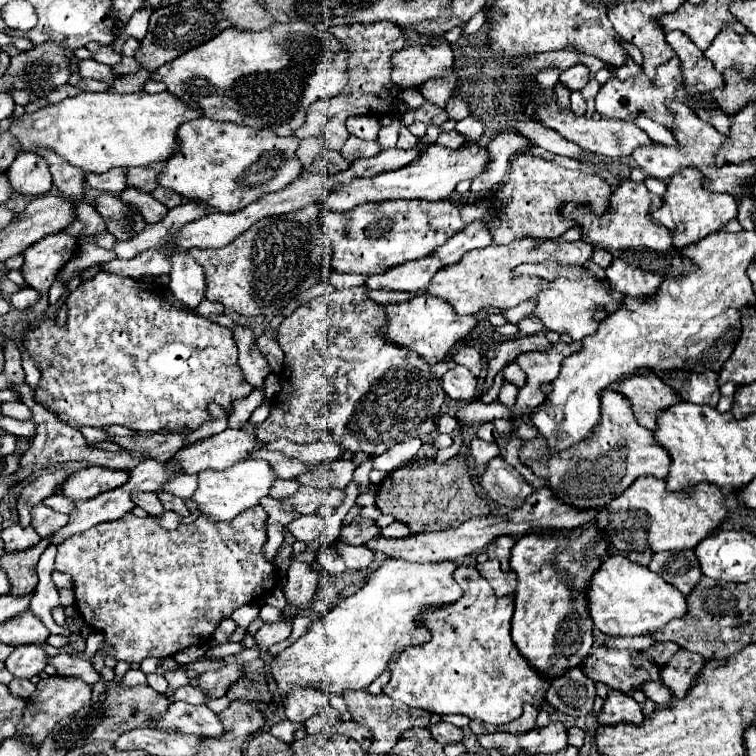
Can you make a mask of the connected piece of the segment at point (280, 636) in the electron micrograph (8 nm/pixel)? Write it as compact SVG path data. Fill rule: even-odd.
M275 622L275 624L261 626L255 632L255 642L257 642L257 646L269 648L277 642L283 642L289 634L291 634L291 622Z

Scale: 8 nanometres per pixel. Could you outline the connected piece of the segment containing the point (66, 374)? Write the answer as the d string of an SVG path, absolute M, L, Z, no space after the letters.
M97 272L91 280L85 280L75 292L71 292L67 296L67 326L59 328L57 326L57 316L41 316L37 318L33 324L29 324L23 330L23 342L27 344L27 352L33 358L35 366L41 372L41 382L35 388L35 400L37 404L41 404L43 408L47 408L49 412L53 412L63 424L71 426L71 428L83 428L83 426L95 426L95 428L103 428L103 426L127 426L139 432L177 432L177 430L197 430L203 422L207 422L209 418L209 410L207 406L211 402L219 404L227 414L233 410L233 402L241 400L245 396L251 394L251 386L243 380L241 368L237 364L237 346L233 340L233 332L225 326L219 326L211 320L205 320L201 316L197 316L193 310L183 308L183 304L173 302L169 306L169 290L167 286L155 284L155 282L145 282L145 280L131 280L131 278L121 278L109 272Z

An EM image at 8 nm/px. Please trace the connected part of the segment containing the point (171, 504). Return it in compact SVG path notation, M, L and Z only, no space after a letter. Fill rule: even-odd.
M159 492L157 496L159 496L159 500L161 500L161 504L163 504L165 510L171 510L171 512L183 516L183 518L187 518L187 516L191 514L183 500L179 500L179 498L175 498L175 496L169 496L169 494L165 494L165 492Z

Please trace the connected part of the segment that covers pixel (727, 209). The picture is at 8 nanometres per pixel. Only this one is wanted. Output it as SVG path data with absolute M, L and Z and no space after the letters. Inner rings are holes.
M679 168L669 180L667 180L667 192L663 194L663 204L659 210L653 210L653 218L663 224L669 230L677 230L679 224L683 224L683 232L673 232L673 246L681 250L687 244L695 244L703 240L703 236L709 236L711 232L721 230L729 220L737 216L737 200L735 196L723 192L711 192L703 186L703 174L695 168Z

